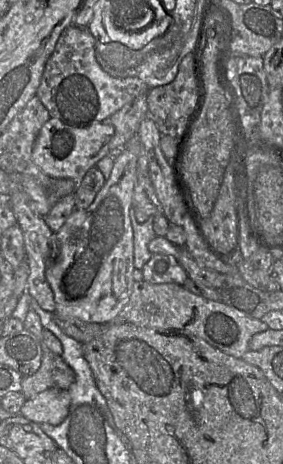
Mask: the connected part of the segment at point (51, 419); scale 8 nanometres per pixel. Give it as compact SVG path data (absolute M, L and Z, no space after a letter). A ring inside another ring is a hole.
M50 388L26 400L20 415L37 424L61 424L69 413L71 397L66 389Z

